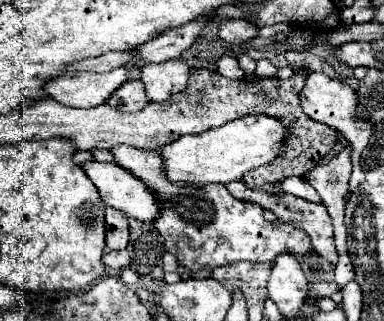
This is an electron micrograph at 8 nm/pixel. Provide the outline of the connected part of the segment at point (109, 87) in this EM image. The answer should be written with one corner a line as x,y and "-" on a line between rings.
120,66
120,68
114,68
114,70
108,70
108,72
102,72
102,74
96,74
96,72
64,72
60,78
54,78
50,80
44,88
46,88
46,94
54,100
58,100
61,104
66,106
72,106
74,108
91,108
106,102
110,98
110,94
122,84
128,80
128,68

